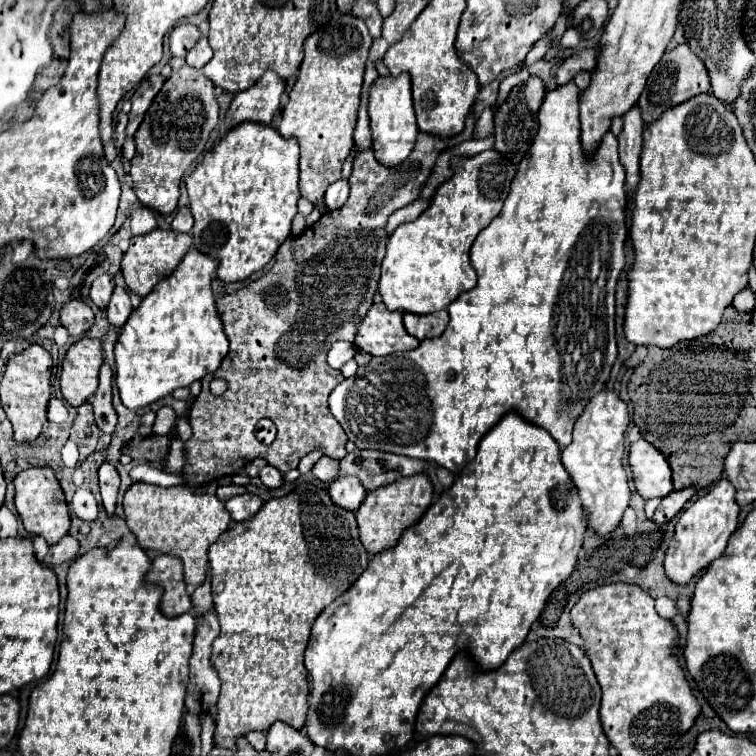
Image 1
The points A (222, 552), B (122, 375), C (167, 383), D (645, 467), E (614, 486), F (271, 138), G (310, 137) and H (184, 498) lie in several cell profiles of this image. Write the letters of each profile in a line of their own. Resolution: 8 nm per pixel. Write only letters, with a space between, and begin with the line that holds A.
A
B C
D
E
F
G
H

